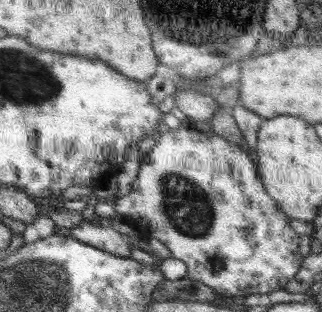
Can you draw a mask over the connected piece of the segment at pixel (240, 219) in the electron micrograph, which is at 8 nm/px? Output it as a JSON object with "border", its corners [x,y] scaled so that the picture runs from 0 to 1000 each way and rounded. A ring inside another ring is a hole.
{"border":[[[565,407],[528,413],[506,429],[475,481],[463,487],[463,519],[438,529],[432,558],[407,587],[407,609],[363,641],[345,641],[363,686],[376,689],[391,708],[432,737],[444,766],[478,763],[497,769],[531,804],[537,827],[568,833],[581,853],[581,878],[593,897],[609,897],[652,917],[689,949],[780,949],[780,942],[829,942],[851,929],[885,926],[891,904],[929,872],[941,827],[929,811],[929,750],[910,740],[891,718],[898,696],[863,667],[863,654],[829,622],[814,577],[804,564],[801,532],[792,506],[767,490],[758,468],[714,458],[708,449],[686,442],[661,420],[618,420],[599,407]]]}

